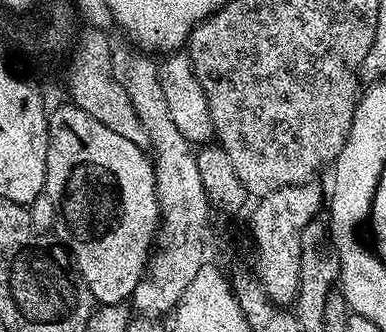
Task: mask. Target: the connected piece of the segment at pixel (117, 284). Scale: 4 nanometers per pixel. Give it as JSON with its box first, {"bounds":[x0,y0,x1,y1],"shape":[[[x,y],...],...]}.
{"bounds":[44,104,161,305],"shape":[[[63,104],[58,106],[53,113],[51,110],[48,117],[48,150],[46,151],[44,192],[48,194],[50,203],[54,203],[54,215],[56,216],[54,233],[60,244],[68,250],[76,272],[79,273],[80,278],[84,280],[86,287],[92,293],[93,302],[100,305],[119,305],[127,302],[138,287],[138,283],[145,280],[148,263],[154,252],[154,242],[158,237],[158,226],[161,219],[160,204],[156,198],[156,172],[152,167],[149,154],[141,146],[130,143],[130,139],[122,139],[122,135],[110,131],[110,127],[98,123],[98,119],[86,115],[86,111],[82,111],[76,105]]]}

